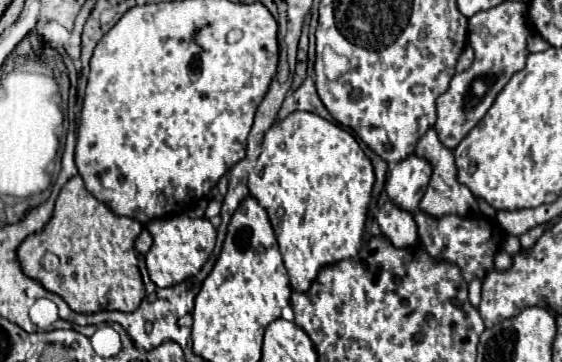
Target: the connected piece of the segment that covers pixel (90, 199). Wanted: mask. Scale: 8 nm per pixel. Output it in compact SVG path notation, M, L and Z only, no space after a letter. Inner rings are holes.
M73 176L61 188L51 220L43 226L41 232L27 236L17 248L17 262L21 264L25 276L45 286L45 290L59 294L73 312L79 314L95 314L101 310L133 312L139 308L145 296L145 288L137 268L137 252L135 252L135 238L139 236L139 232L141 232L141 224L137 220L113 214L113 210L109 210L105 202L97 200L85 188L81 176Z

